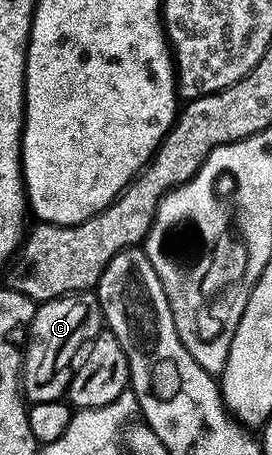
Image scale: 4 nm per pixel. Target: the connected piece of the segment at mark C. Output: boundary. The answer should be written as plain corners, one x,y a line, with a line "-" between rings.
94,295
62,296
60,300
50,300
42,305
35,315
35,324
25,348
21,381
24,397
32,405
63,400
71,387
77,354
97,339
104,328
103,309

